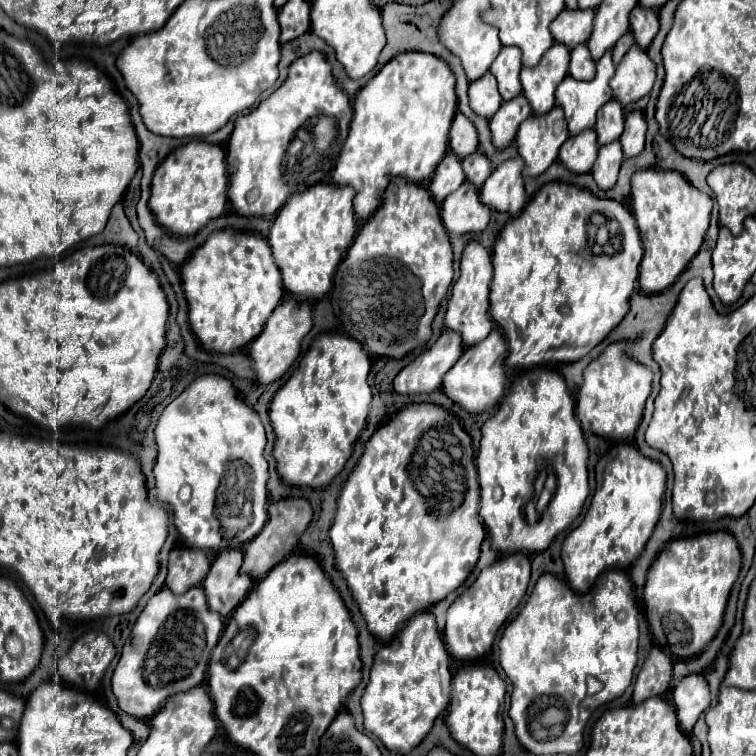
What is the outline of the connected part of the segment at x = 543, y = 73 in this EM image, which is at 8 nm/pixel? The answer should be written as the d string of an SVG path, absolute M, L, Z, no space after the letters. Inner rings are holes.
M554 43L536 67L522 67L522 91L536 115L548 113L548 109L556 105L554 91L558 83L568 75L568 65L570 49L564 43Z

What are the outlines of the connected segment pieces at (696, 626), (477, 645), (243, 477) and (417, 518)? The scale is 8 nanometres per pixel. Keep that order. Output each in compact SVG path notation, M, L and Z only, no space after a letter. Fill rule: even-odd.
M728 531L674 539L658 553L648 571L644 605L652 635L668 655L690 659L706 649L722 625L726 601L740 567L740 549Z
M512 553L482 569L478 579L450 605L446 615L444 641L448 651L460 661L476 661L494 643L498 629L520 605L530 583L530 559L524 553Z
M198 375L160 415L158 425L156 425L156 445L158 445L158 459L154 465L154 477L156 477L156 489L158 489L158 497L166 503L172 505L174 509L174 523L178 527L180 537L184 539L186 545L192 545L196 549L206 549L206 551L222 551L222 549L230 549L230 547L242 547L246 541L250 541L252 537L256 537L256 533L260 533L260 529L266 523L268 517L268 491L266 491L266 483L268 483L268 461L264 459L264 447L266 447L266 431L264 425L260 421L260 417L254 413L254 409L236 393L236 389L232 387L232 383L220 375ZM182 485L190 485L192 487L192 495L186 503L182 503L178 499L178 487Z
M408 403L368 439L358 465L354 467L354 471L350 473L350 477L346 479L346 483L338 495L338 509L336 509L336 517L334 517L332 529L330 529L330 541L334 547L334 555L336 555L336 565L338 565L340 573L344 575L372 635L376 635L384 643L390 641L396 635L396 629L400 629L400 625L404 625L404 621L408 621L408 617L412 617L412 613L430 609L430 605L442 601L448 593L456 591L468 579L468 575L472 573L472 569L480 557L480 545L486 537L484 525L478 515L478 503L480 503L480 485L478 485L478 473L476 473L476 463L474 463L472 439L460 425L460 419L456 415L448 413L442 405Z

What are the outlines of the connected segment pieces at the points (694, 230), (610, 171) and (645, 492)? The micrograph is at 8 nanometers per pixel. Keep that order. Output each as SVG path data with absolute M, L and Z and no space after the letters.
M640 169L632 175L632 213L636 217L644 259L640 265L640 291L660 293L670 287L698 253L708 231L712 199L688 185L678 171Z
M612 141L598 149L596 165L592 167L592 177L600 189L614 187L622 161L624 161L624 155L622 155L620 141Z
M632 443L614 445L598 461L594 471L596 471L596 493L594 499L590 501L588 513L582 519L582 523L568 533L562 545L562 563L566 581L578 593L586 593L588 589L592 589L596 579L608 569L628 569L634 563L634 559L642 553L646 541L654 531L654 525L662 511L662 495L666 489L666 471L662 469L662 465L650 457L644 457Z

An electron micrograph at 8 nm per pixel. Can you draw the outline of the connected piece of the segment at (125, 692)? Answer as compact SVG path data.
M200 585L182 595L174 595L170 589L162 587L148 599L138 615L114 669L112 691L120 709L132 717L150 719L172 693L200 685L206 675L208 657L216 647L222 629L224 621L218 613L210 611L206 593Z

